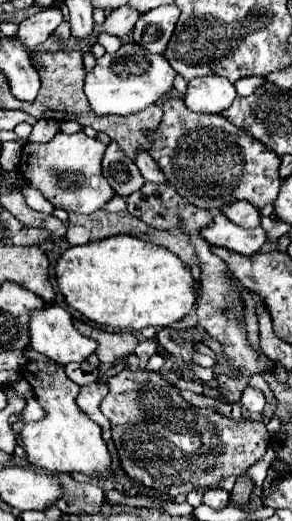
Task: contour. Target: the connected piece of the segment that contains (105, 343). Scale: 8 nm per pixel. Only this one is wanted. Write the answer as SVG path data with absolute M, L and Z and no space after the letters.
M75 320L75 326L83 336L89 336L99 344L97 358L103 364L113 364L113 362L133 354L135 346L139 344L137 336L131 332L105 332L101 328L93 328L89 324L83 324L81 320Z

